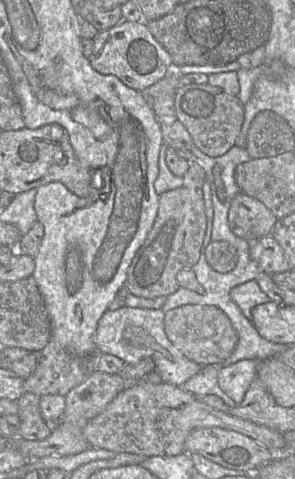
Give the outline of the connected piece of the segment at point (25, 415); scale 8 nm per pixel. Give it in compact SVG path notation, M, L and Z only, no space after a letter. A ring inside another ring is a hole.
M24 392L17 400L19 406L19 436L27 440L41 440L48 437L54 425L49 425L43 418L39 408L40 396L34 393Z

